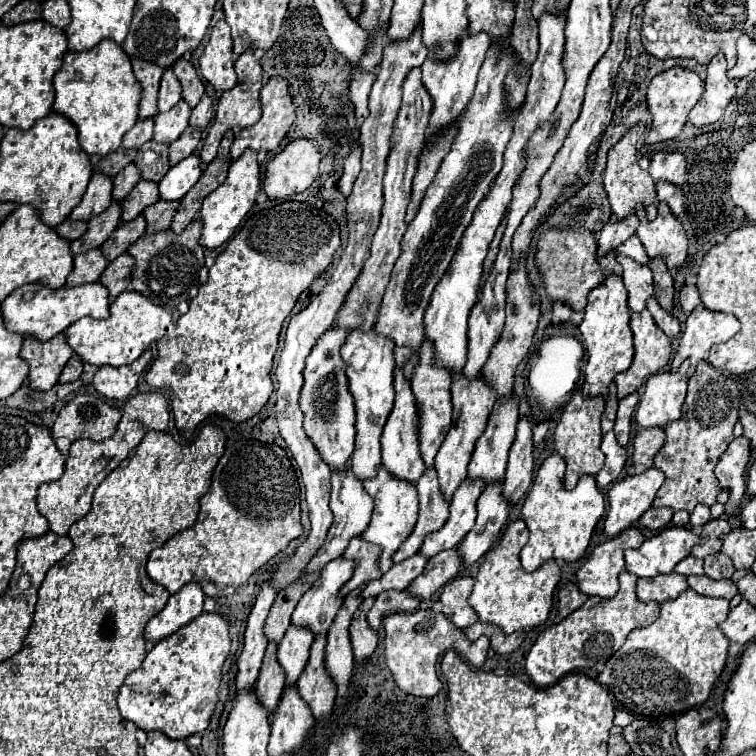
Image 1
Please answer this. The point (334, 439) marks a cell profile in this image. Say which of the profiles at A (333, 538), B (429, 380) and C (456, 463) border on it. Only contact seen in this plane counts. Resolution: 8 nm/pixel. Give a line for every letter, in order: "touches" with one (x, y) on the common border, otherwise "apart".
A: touches (341, 471)
B: apart
C: apart

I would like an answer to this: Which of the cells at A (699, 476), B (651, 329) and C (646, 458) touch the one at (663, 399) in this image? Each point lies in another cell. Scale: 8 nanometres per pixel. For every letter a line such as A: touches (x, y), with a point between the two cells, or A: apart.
A: touches (683, 403)
B: touches (649, 376)
C: touches (651, 427)

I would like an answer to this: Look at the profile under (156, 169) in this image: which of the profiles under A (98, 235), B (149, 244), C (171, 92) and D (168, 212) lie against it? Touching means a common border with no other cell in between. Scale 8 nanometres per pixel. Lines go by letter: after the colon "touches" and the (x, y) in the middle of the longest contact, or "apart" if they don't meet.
A: apart
B: apart
C: apart
D: apart

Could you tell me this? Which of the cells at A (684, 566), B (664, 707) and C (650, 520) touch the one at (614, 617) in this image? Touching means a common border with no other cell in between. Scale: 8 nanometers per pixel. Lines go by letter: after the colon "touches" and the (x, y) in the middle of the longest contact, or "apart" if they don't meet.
A: apart
B: touches (627, 637)
C: apart

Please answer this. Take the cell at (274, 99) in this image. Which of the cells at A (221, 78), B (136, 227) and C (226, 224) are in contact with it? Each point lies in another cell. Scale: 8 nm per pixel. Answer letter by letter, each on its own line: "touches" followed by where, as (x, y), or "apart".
A: apart
B: apart
C: touches (245, 150)

